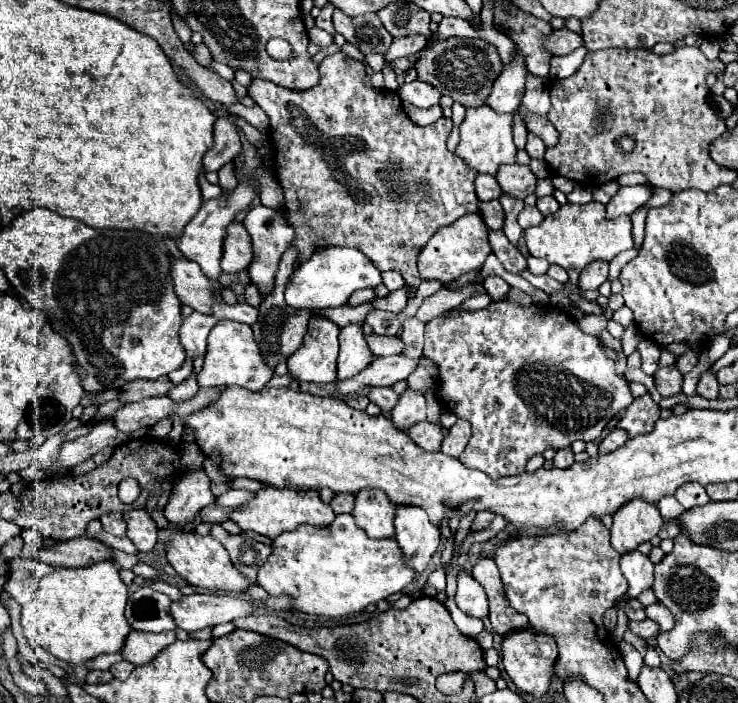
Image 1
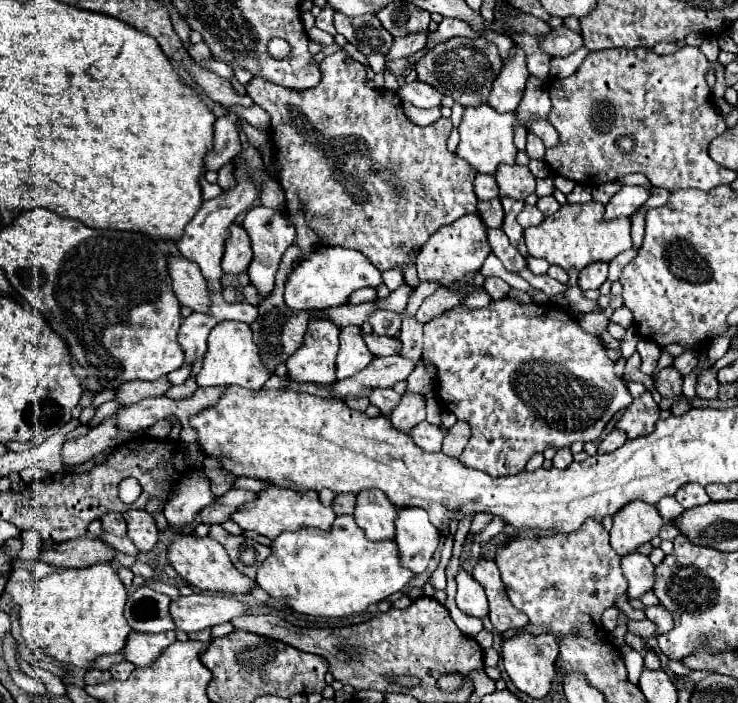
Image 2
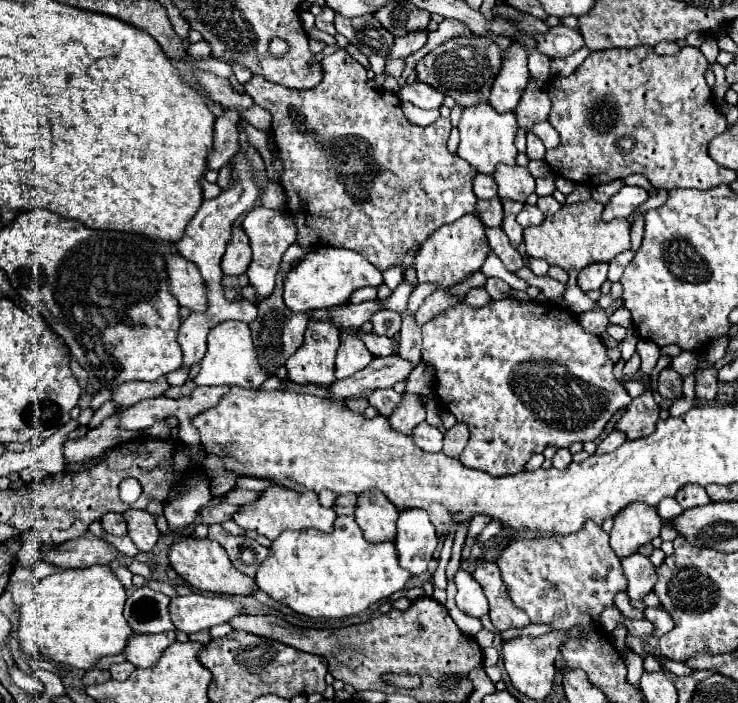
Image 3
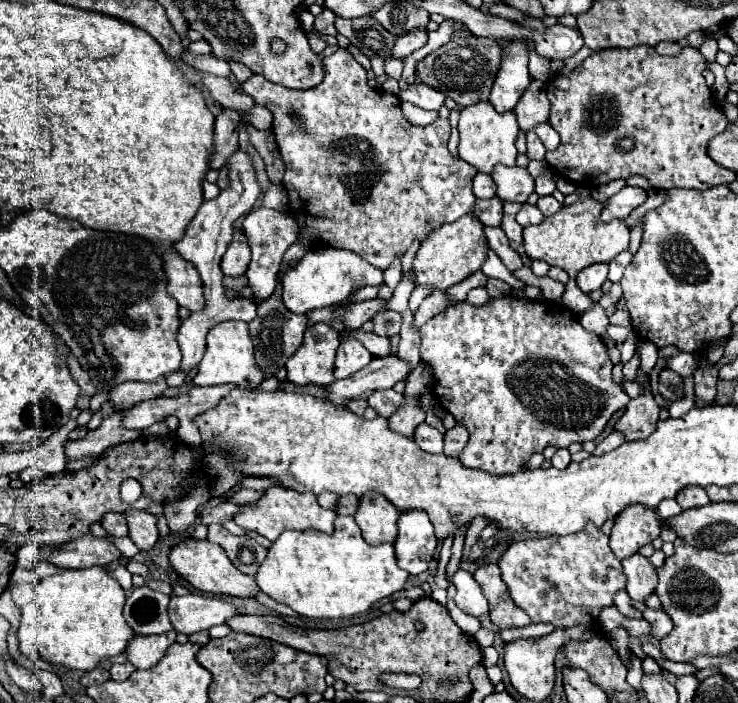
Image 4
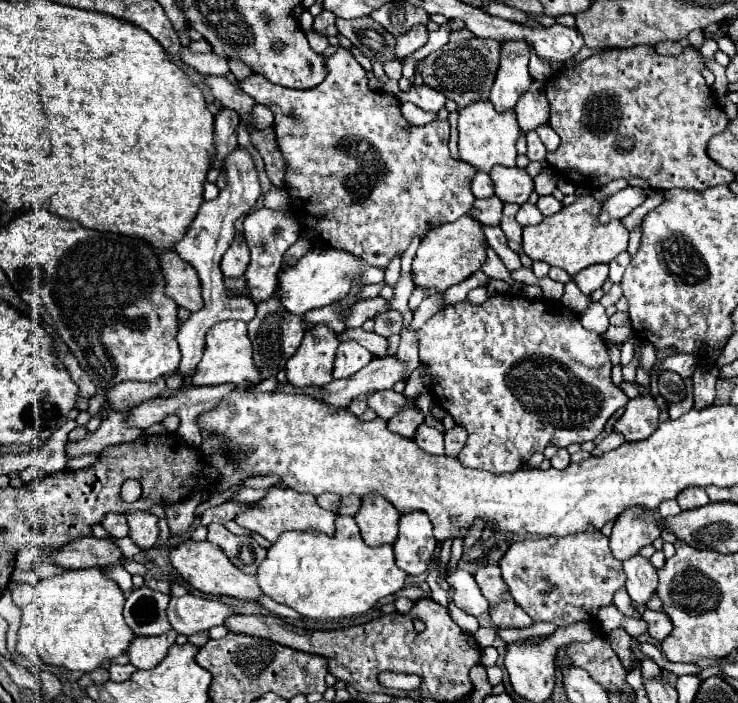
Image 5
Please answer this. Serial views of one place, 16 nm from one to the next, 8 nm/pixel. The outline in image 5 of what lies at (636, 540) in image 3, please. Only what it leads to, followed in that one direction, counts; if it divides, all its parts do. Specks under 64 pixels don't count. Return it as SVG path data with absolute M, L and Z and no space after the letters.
M624 512L624 516L614 522L610 550L616 560L624 562L636 556L640 548L652 544L656 538L660 538L660 530L656 528L656 518L652 512L646 512L644 518L640 512Z

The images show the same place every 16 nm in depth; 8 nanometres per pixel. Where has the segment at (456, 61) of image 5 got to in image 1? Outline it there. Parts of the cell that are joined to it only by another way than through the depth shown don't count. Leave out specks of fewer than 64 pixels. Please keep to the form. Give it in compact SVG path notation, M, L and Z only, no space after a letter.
M448 38L434 44L432 48L426 48L414 68L418 72L418 80L432 84L440 94L454 98L454 102L466 108L476 108L486 102L492 84L502 72L504 64L496 46L482 38Z

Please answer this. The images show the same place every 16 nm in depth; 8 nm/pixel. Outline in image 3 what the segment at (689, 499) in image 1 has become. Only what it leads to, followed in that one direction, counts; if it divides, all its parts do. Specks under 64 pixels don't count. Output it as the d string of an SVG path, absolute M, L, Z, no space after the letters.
M690 484L688 488L680 490L680 492L676 494L676 500L678 500L678 504L680 504L684 510L696 508L696 506L704 506L704 504L710 502L706 490L700 488L698 484Z

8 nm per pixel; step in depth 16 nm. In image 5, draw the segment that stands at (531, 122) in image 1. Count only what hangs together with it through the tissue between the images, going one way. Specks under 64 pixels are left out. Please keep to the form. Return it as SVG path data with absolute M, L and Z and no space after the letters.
M548 124L536 128L536 132L538 132L538 136L542 138L542 142L544 142L544 146L548 148L548 152L554 152L554 150L560 146L560 136L558 136Z

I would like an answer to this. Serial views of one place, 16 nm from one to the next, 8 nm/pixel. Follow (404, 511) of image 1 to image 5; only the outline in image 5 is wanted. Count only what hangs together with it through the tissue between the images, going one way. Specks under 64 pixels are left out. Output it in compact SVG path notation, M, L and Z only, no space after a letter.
M412 512L400 518L400 534L394 544L394 556L398 568L410 576L418 576L428 570L432 560L436 538L432 536L432 524L426 514Z

